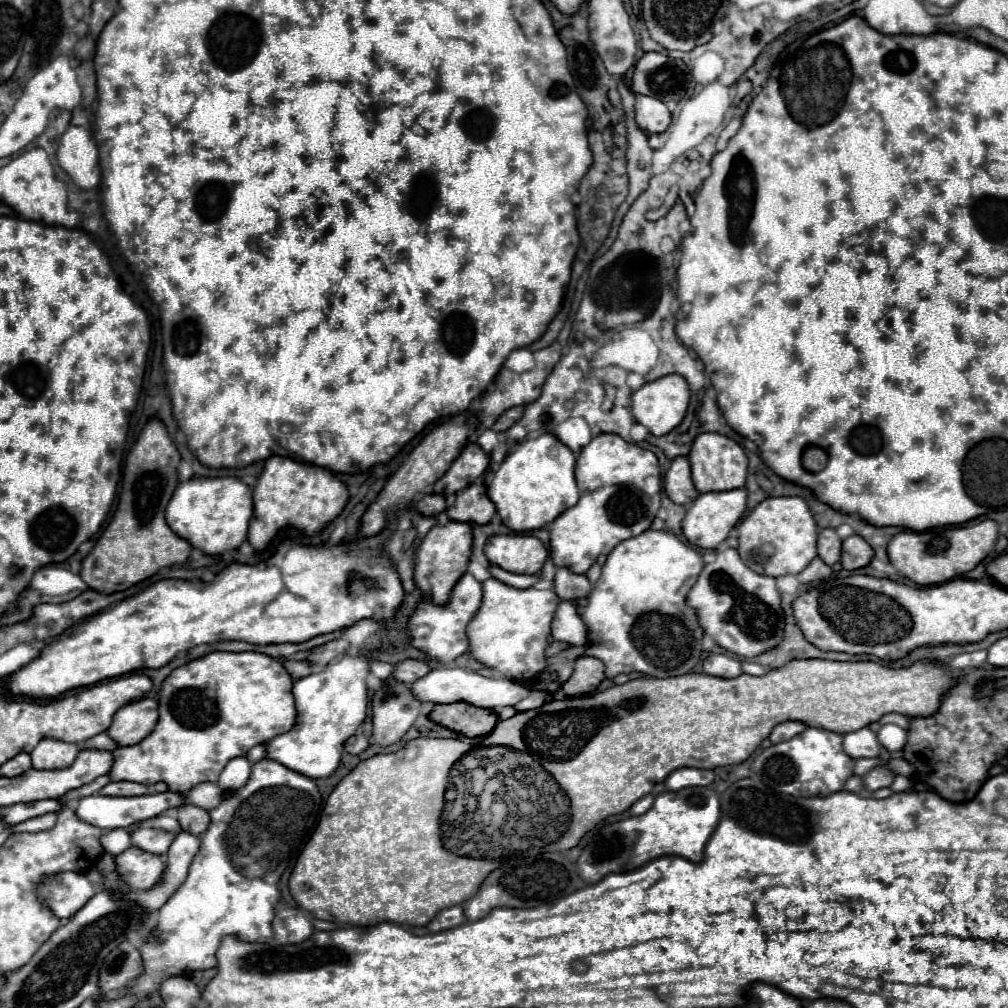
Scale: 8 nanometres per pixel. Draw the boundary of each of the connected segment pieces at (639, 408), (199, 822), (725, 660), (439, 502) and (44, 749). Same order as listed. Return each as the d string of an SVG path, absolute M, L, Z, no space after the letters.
M667 374L667 376L653 380L653 382L645 382L645 386L635 390L633 398L631 398L631 410L633 410L635 420L639 424L647 426L653 436L663 436L681 424L681 420L687 412L689 396L691 394L689 394L687 380L679 374Z
M181 804L177 808L177 820L183 830L199 836L209 826L209 812L199 806L193 806L193 804Z
M709 654L703 662L703 670L705 674L719 678L735 678L743 672L741 662L729 654Z
M427 494L415 504L415 508L423 516L437 516L439 512L443 512L447 508L447 504L445 504L445 498L441 494Z
M43 738L31 752L33 768L37 770L67 768L73 764L79 750L81 750L79 744L71 744L71 742L63 742L55 738Z

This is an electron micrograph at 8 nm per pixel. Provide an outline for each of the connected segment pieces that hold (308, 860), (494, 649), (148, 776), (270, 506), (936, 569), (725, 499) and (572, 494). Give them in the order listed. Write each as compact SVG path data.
M415 738L391 754L375 754L361 760L329 794L321 822L291 872L289 890L299 908L319 920L331 920L341 926L375 926L379 922L425 926L439 910L469 900L499 862L461 858L441 846L439 818L446 802L447 780L451 766L467 750L469 744L459 740Z
M495 578L485 580L481 608L467 626L471 656L505 678L533 680L547 666L545 648L557 604L559 596L553 590L517 590Z
M211 652L175 668L159 692L159 724L139 744L117 748L111 780L129 780L151 786L165 782L169 792L187 794L201 782L217 782L221 770L231 758L245 756L253 746L285 734L295 724L295 702L291 694L293 678L277 658L259 652Z
M271 456L265 460L265 468L253 490L255 514L249 524L249 542L255 550L265 550L275 534L287 524L303 530L305 534L315 534L329 520L337 518L349 500L347 486L331 472L315 464L295 462L287 456Z
M981 520L973 526L943 526L933 528L927 532L899 532L891 538L887 546L887 554L891 564L909 580L913 580L919 586L931 586L931 584L943 584L947 580L953 580L957 576L963 576L965 572L973 570L979 562L983 562L995 548L995 542L999 538L999 524L995 520Z
M725 490L725 494L699 494L683 520L685 538L699 548L717 548L739 522L747 508L747 490Z
M549 432L527 438L501 462L491 484L487 486L487 494L497 506L503 524L513 532L543 528L579 500L579 488L575 482L575 454Z

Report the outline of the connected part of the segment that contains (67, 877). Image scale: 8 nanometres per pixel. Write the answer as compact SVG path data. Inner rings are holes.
M63 872L43 882L37 888L37 894L39 900L43 900L57 918L69 918L77 910L81 910L89 902L89 898L93 898L95 888L85 874Z

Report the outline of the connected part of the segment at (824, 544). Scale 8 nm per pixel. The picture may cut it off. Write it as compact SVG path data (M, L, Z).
M823 528L819 532L819 542L817 542L817 554L823 558L825 564L835 564L841 558L841 538L837 536L835 528Z

